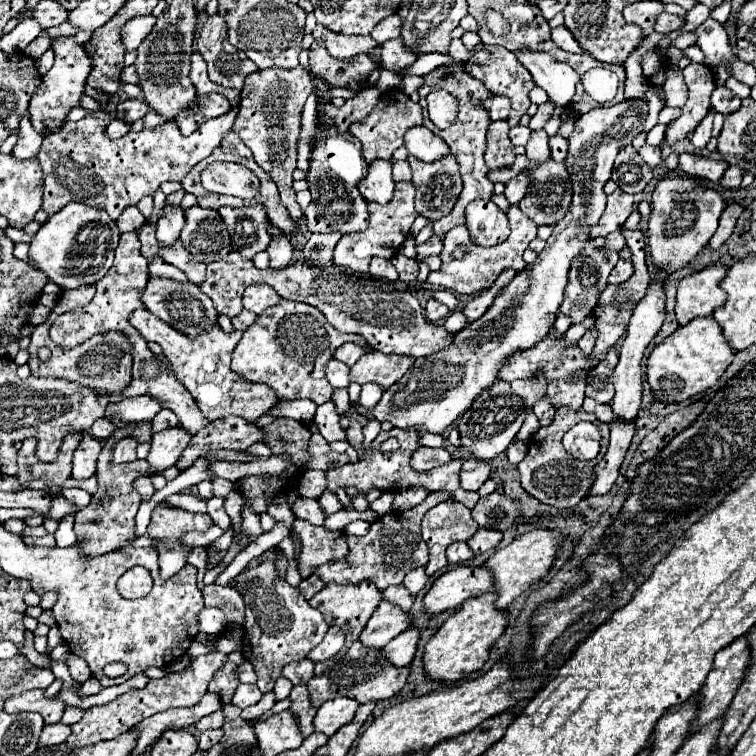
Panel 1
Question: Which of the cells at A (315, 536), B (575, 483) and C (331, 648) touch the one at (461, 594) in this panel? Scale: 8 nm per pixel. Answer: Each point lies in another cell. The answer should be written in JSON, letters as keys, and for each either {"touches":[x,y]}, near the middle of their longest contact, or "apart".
{"A":"apart","B":"apart","C":"apart"}

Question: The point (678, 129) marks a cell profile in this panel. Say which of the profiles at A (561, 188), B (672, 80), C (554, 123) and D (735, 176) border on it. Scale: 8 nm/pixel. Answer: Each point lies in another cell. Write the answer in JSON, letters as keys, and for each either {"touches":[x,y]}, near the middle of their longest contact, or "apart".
{"A":"apart","B":{"touches":[686,88]},"C":"apart","D":"apart"}

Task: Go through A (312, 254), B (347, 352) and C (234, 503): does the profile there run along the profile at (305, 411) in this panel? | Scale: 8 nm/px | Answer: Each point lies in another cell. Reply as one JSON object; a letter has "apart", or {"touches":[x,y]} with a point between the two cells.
{"A":"apart","B":"apart","C":"apart"}

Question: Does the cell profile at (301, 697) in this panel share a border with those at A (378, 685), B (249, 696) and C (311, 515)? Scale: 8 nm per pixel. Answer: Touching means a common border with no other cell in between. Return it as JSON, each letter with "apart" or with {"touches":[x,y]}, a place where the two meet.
{"A":{"touches":[309,697]},"B":"apart","C":"apart"}

